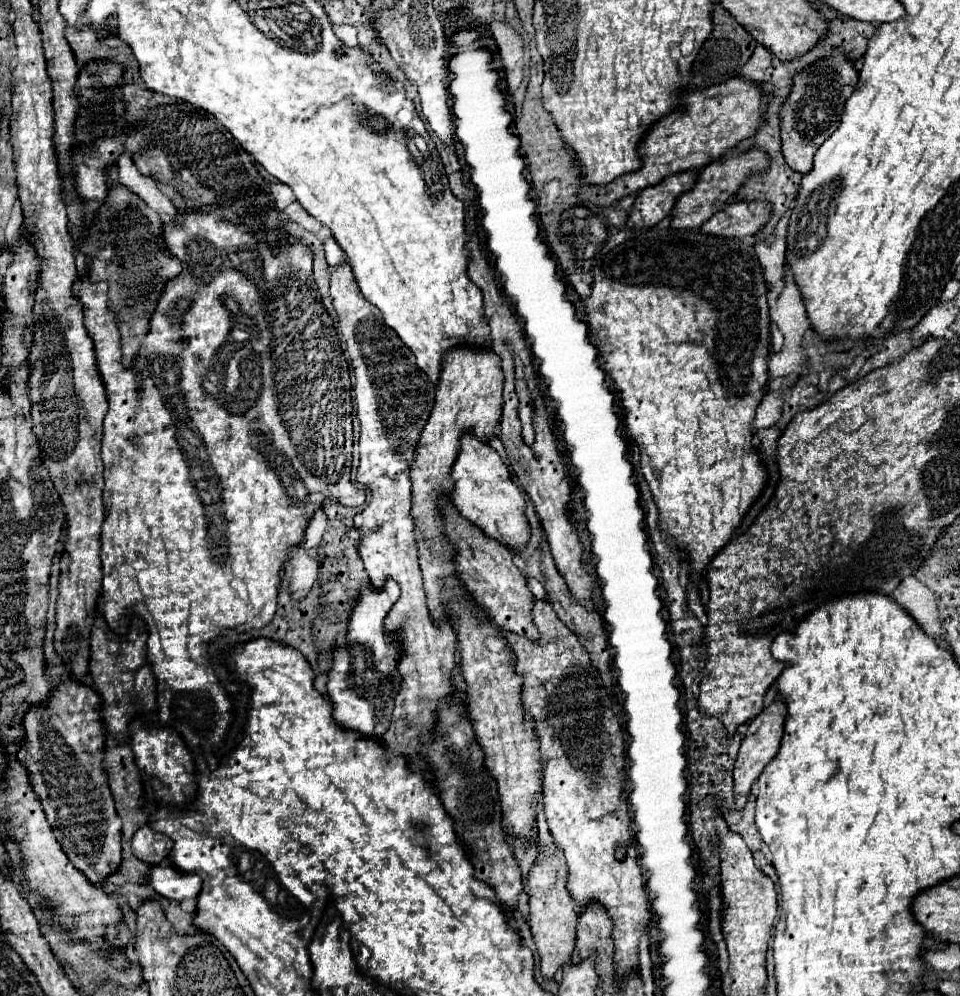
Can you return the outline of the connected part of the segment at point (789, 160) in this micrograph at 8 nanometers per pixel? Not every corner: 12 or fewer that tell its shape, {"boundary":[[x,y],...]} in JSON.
{"boundary":[[838,50],[794,78],[782,152],[808,174],[858,72]]}

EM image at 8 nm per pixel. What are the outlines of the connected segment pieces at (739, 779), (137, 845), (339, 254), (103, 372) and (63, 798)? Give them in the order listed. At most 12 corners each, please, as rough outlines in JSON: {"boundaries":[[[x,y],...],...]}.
{"boundaries":[[[774,698],[748,726],[734,766],[742,810],[752,784],[776,756],[784,700]],[[142,826],[132,838],[136,858],[154,866],[166,860],[172,840]],[[334,238],[324,240],[326,260],[330,266],[346,262]],[[176,210],[106,388],[102,616],[216,752],[264,628],[350,480],[314,252]],[[60,682],[18,760],[70,862],[102,886],[122,820],[100,696]]]}

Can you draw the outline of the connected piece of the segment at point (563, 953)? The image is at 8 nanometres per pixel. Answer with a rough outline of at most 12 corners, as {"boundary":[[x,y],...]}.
{"boundary":[[550,846],[532,866],[530,930],[544,978],[570,962],[578,912]]}

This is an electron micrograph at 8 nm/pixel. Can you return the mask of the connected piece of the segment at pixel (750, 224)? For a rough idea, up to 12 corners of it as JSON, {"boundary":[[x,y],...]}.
{"boundary":[[766,200],[726,204],[702,228],[706,234],[754,236],[772,216]]}

